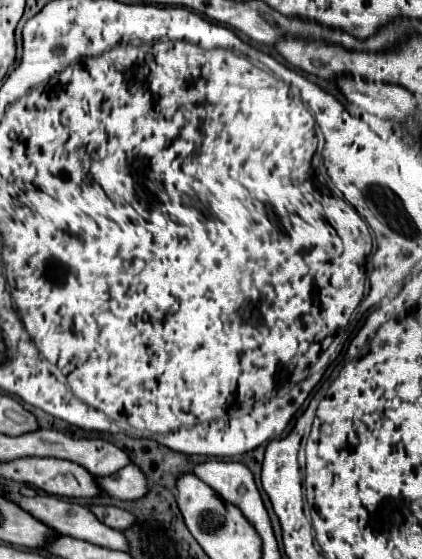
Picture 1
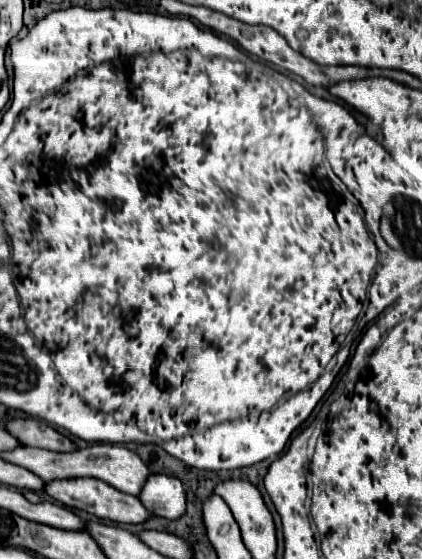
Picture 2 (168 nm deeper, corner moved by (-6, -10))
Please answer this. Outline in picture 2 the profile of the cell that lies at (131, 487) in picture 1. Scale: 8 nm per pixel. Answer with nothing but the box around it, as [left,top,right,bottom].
[138,474,186,520]

